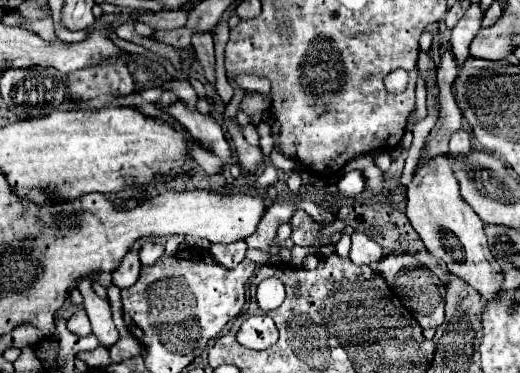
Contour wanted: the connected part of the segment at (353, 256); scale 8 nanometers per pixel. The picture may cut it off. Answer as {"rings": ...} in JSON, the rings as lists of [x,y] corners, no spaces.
{"rings":[[[354,232],[352,234],[352,248],[350,248],[350,260],[358,266],[362,264],[376,264],[384,258],[384,250],[378,242],[370,240],[366,234],[362,232]]]}

